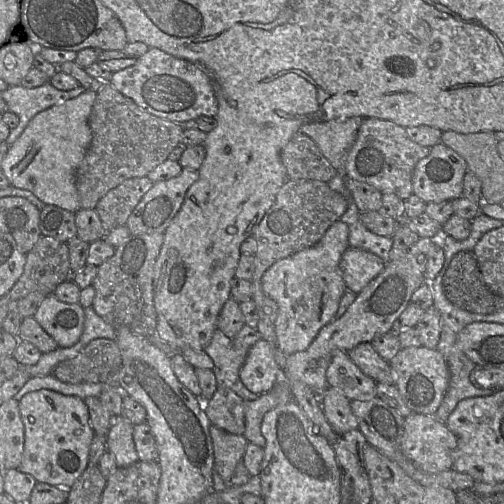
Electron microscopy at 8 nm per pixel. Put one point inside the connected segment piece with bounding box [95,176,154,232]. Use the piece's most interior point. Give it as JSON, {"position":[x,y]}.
{"position":[114,208]}

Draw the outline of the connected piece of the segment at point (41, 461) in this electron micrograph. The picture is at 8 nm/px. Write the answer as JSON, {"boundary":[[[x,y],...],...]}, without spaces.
{"boundary":[[[41,389],[25,394],[19,400],[19,411],[24,424],[24,449],[18,470],[33,476],[37,482],[59,488],[70,488],[83,474],[89,462],[89,449],[95,432],[90,424],[89,411],[84,401],[76,396]]]}

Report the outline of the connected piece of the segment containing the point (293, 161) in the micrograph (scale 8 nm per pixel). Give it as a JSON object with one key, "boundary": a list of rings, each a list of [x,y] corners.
{"boundary":[[[295,134],[281,151],[289,180],[310,179],[328,182],[338,173],[307,135]]]}

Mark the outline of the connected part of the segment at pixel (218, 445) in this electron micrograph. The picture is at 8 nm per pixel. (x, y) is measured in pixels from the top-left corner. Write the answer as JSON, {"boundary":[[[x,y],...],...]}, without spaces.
{"boundary":[[[215,426],[210,427],[214,451],[214,471],[229,484],[247,446],[243,436],[233,435]]]}

